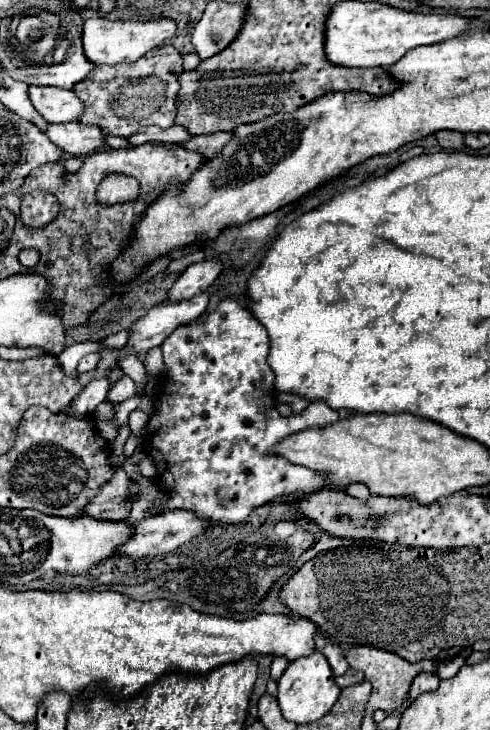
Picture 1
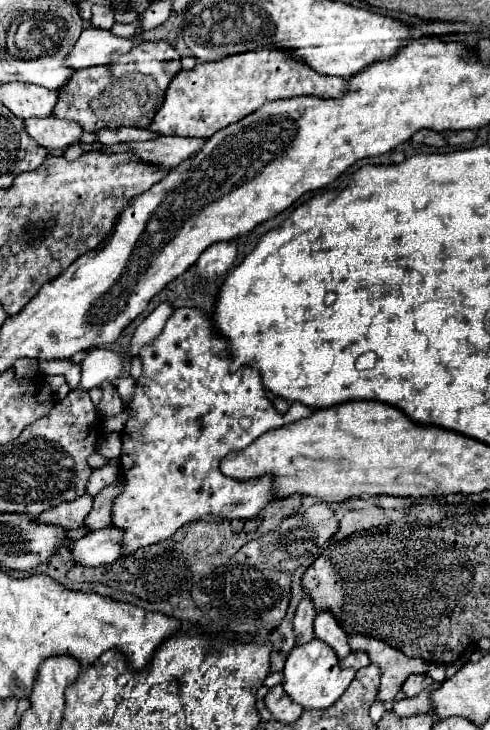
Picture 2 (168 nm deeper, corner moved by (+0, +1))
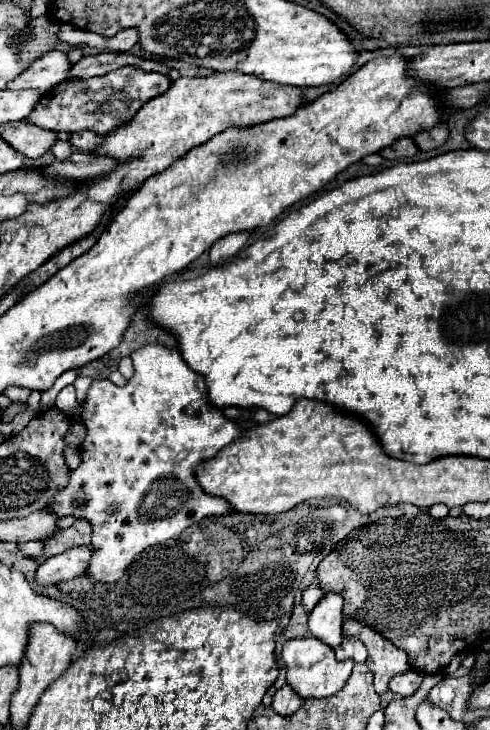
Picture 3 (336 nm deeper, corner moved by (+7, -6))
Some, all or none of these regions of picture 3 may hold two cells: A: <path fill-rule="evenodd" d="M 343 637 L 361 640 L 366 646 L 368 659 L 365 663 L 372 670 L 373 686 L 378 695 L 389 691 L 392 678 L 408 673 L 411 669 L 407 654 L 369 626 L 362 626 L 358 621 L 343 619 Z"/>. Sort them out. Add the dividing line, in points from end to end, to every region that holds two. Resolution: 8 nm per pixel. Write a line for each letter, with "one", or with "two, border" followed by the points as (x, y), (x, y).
A: one

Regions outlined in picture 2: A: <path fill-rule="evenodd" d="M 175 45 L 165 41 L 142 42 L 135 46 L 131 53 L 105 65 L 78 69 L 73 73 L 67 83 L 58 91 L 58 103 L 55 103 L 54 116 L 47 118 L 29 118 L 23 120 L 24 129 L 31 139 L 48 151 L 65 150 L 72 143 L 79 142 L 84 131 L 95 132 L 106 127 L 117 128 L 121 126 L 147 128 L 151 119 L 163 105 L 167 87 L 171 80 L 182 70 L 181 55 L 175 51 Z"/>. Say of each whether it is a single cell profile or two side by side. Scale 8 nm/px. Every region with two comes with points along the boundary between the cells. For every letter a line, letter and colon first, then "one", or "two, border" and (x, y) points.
A: two, border (53, 116), (74, 120), (83, 131)

